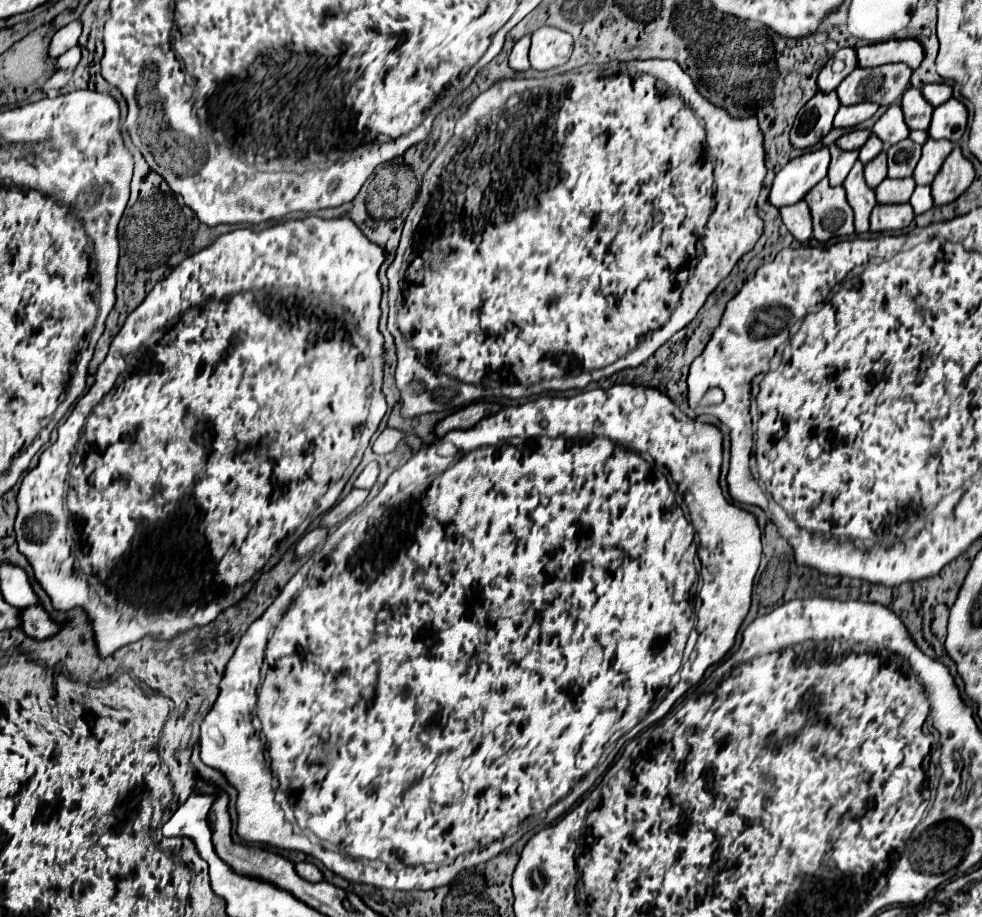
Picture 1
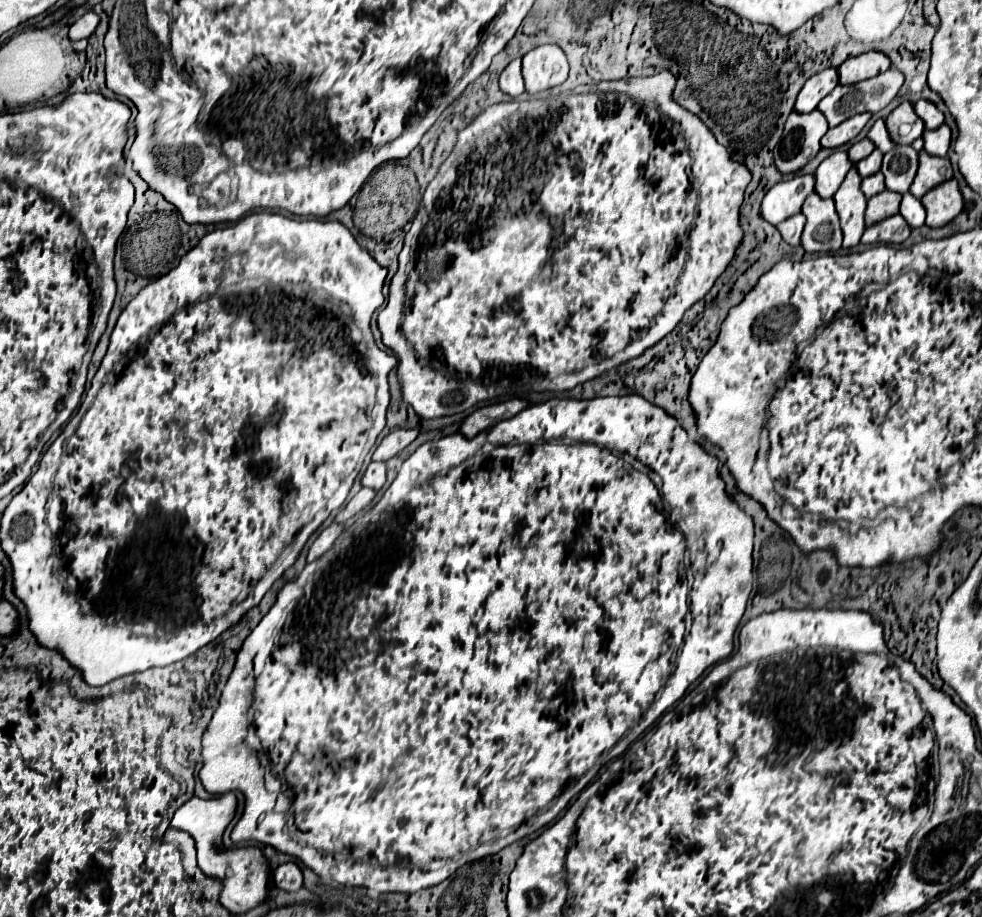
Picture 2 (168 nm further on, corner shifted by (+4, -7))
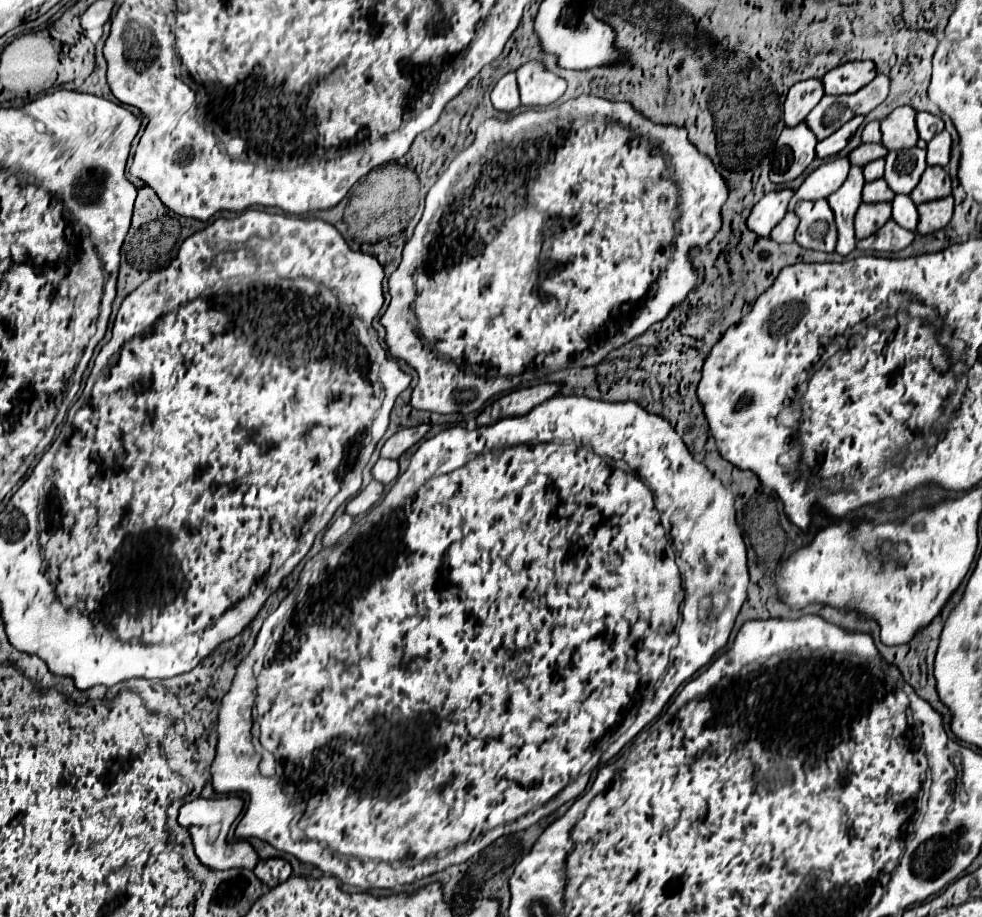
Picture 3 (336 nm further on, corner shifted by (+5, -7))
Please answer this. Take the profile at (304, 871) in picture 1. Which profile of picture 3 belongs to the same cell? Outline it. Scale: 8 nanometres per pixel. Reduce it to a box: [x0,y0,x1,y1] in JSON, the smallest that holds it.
[255,858,293,888]

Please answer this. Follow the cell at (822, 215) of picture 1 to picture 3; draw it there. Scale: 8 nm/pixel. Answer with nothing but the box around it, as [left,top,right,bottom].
[795,200,837,252]

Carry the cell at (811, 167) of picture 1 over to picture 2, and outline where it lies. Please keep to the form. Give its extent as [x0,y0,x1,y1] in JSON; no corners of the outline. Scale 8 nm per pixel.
[760,174,814,226]

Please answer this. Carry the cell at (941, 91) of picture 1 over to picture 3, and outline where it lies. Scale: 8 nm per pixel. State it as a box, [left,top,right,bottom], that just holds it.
[917,112,943,142]

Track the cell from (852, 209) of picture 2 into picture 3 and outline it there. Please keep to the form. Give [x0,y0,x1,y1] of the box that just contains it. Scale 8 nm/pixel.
[827,166,865,256]

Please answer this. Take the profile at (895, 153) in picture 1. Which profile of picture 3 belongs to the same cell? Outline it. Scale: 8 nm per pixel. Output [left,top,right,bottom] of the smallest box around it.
[885,146,927,194]

